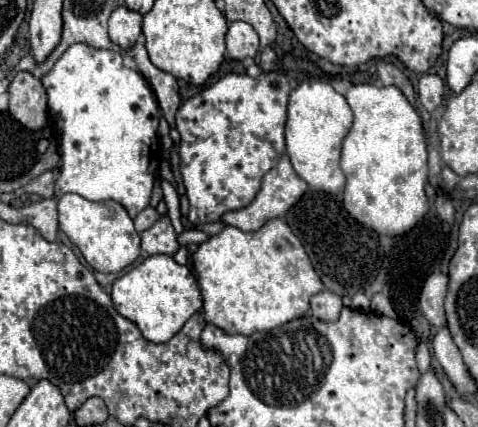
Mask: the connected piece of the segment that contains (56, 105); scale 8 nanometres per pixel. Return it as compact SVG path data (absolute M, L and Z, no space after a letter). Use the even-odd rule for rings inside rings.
M73 44L65 50L65 54L55 62L53 70L47 72L43 78L41 78L45 90L47 90L47 96L49 96L49 118L51 118L51 124L59 136L59 148L61 148L61 170L59 170L59 178L55 182L55 198L61 198L63 194L67 192L75 192L87 200L95 200L95 202L101 202L101 200L113 200L113 202L119 202L121 206L125 206L125 210L129 212L131 218L135 218L143 208L149 206L149 198L151 198L151 190L153 190L153 184L155 184L155 178L157 178L157 172L159 172L159 164L161 164L161 144L159 144L159 106L157 106L157 98L153 94L153 88L149 86L149 82L133 68L127 68L123 64L123 56L119 52L113 52L113 50L97 50L97 48L91 48L87 44Z

